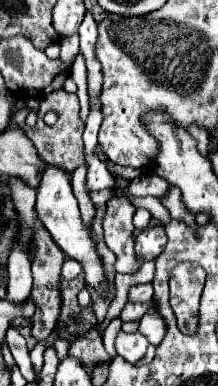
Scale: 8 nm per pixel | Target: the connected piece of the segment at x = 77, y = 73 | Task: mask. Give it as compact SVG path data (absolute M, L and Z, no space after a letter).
M77 55L73 67L71 67L71 79L75 81L75 85L79 87L77 97L81 101L81 119L87 119L87 111L89 111L89 99L87 99L87 71L85 71L85 63L83 57Z

